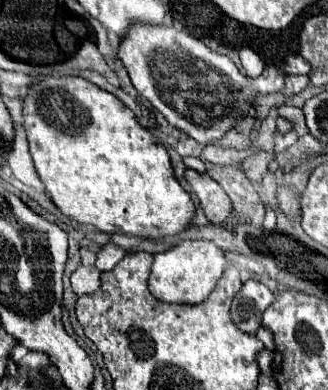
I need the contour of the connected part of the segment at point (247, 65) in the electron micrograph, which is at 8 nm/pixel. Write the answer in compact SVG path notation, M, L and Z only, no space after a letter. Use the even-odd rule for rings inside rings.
M241 48L241 52L239 52L239 58L241 58L241 64L243 64L243 68L245 68L245 72L247 72L247 76L251 78L255 78L255 76L259 76L261 72L263 72L263 68L265 68L265 62L261 60L261 56L257 54L257 52L253 52L251 48Z

